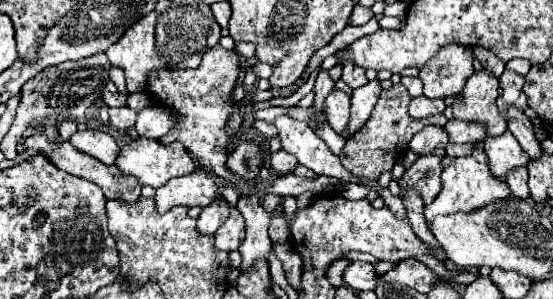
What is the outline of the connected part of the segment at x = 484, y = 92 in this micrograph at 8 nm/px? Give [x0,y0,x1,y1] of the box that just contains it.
[452,70,506,136]

